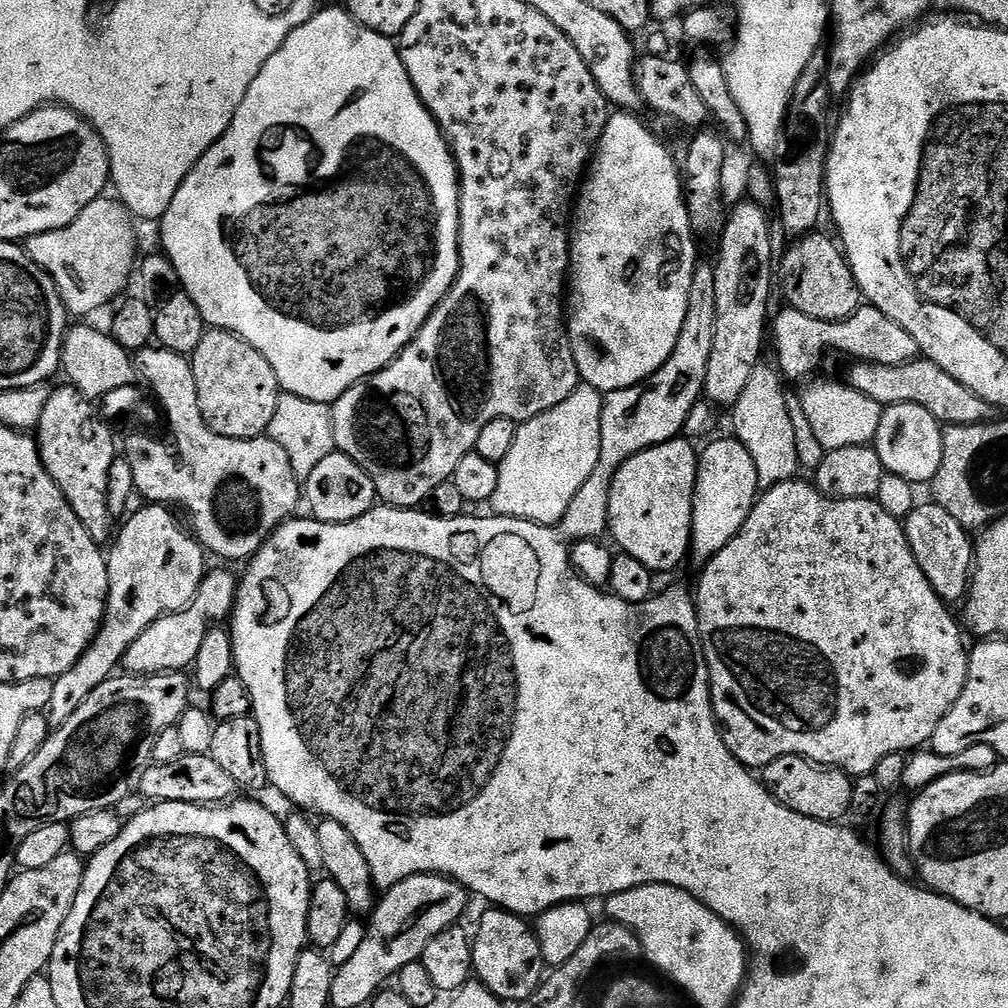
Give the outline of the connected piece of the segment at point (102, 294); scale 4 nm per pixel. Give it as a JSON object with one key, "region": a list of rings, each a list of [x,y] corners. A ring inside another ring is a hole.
{"region":[[[107,195],[99,196],[74,222],[70,222],[65,228],[50,230],[46,234],[38,234],[30,237],[26,242],[28,257],[42,270],[50,274],[50,278],[58,286],[58,294],[64,303],[64,309],[76,318],[88,318],[91,312],[96,312],[99,308],[104,308],[124,287],[128,284],[128,279],[133,279],[134,269],[138,264],[136,256],[136,228],[134,217],[119,199],[111,198]]]}

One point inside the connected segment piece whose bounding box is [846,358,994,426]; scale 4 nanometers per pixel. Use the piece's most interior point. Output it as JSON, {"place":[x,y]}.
{"place":[921,382]}

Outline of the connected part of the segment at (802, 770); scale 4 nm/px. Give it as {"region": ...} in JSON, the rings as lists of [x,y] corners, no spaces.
{"region":[[[783,756],[774,758],[762,770],[762,783],[766,791],[773,796],[786,810],[802,814],[806,818],[821,820],[827,824],[843,821],[852,807],[850,790],[853,777],[841,768],[831,768],[825,764],[815,764],[805,756]]]}

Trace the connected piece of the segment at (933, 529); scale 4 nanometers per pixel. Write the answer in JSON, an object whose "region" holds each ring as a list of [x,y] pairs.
{"region":[[[936,501],[917,503],[904,521],[904,533],[910,542],[910,550],[926,574],[926,582],[944,599],[945,604],[956,606],[968,595],[968,586],[972,582],[974,567],[974,540],[969,529],[961,526],[956,518]]]}

